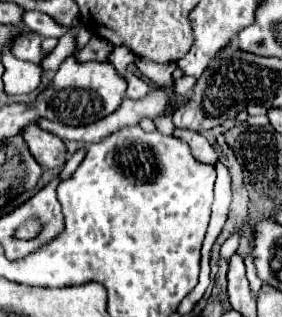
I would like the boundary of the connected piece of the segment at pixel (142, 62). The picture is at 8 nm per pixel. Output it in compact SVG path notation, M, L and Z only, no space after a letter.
M136 59L136 67L140 69L142 75L146 75L152 83L160 85L160 87L166 87L170 89L174 85L174 79L172 79L172 71L176 69L176 63L164 63L164 65L158 65L158 63L152 63L152 61L146 61L146 59Z

